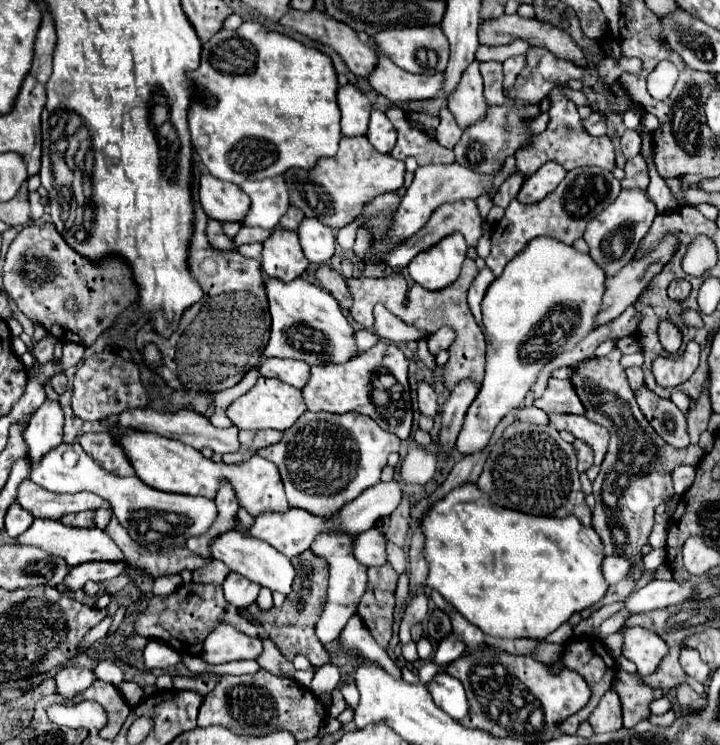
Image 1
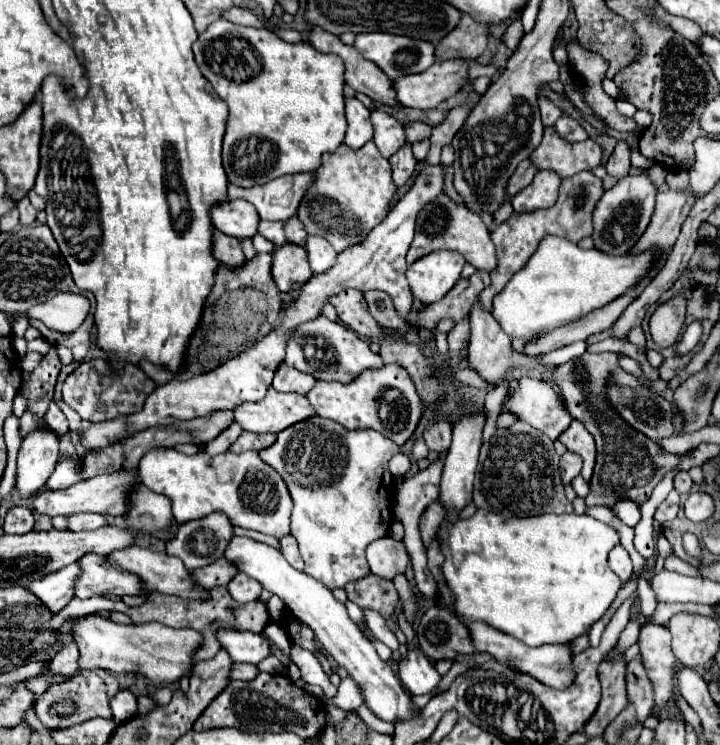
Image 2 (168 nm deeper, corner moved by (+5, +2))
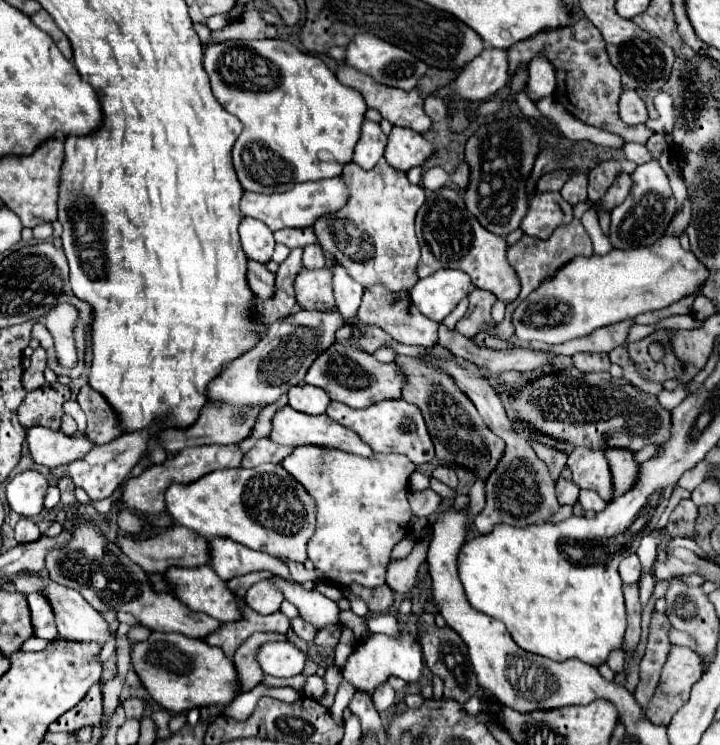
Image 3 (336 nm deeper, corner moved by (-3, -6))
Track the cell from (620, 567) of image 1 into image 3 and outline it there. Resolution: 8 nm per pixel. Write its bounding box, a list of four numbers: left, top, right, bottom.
[620,555,640,583]

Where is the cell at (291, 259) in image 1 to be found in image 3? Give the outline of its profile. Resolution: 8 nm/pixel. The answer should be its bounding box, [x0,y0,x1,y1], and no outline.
[294,269,334,309]

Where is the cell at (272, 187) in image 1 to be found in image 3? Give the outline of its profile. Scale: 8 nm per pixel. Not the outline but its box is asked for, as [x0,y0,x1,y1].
[240,179,348,231]

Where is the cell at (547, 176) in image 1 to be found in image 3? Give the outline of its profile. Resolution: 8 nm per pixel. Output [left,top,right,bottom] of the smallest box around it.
[520,191,572,239]

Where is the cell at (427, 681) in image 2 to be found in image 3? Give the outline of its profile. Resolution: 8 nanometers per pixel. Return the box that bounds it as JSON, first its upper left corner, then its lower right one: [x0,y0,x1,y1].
[342,625,424,695]

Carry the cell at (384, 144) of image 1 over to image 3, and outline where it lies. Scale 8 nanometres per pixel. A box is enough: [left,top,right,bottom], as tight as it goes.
[384,127,434,171]

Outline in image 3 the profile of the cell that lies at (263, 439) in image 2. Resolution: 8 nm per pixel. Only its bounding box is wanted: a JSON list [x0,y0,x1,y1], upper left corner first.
[242,439,292,467]

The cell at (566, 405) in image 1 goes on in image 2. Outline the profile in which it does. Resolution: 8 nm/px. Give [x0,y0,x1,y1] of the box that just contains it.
[506,368,572,441]

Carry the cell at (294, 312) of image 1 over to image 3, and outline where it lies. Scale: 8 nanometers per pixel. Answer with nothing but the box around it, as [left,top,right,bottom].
[304,343,404,409]

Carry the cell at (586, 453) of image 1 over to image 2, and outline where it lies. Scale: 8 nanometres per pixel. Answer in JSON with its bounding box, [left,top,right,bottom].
[560,451,582,485]

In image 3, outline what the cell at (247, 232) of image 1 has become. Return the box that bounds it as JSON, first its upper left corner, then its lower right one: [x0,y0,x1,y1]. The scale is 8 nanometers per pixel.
[274,227,316,249]

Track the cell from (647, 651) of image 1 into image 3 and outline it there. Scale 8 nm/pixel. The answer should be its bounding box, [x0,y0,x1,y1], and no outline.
[648,645,704,725]

